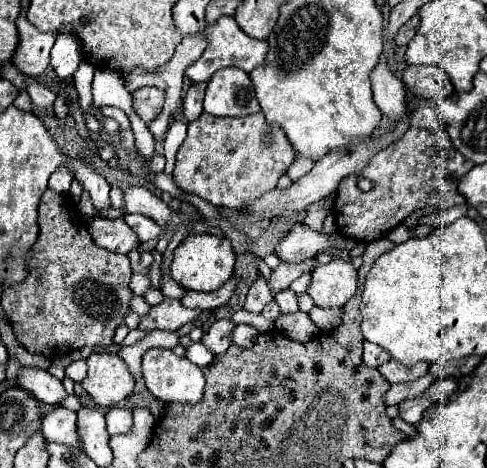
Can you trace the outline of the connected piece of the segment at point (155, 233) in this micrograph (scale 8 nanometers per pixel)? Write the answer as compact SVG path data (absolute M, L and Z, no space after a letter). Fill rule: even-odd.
M126 214L124 220L138 234L140 242L148 242L148 240L154 240L154 238L160 236L160 224L156 224L148 216L142 216L142 214Z

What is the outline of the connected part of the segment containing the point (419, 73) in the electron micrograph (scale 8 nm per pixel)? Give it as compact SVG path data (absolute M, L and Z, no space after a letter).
M408 66L402 80L418 98L446 98L454 92L450 76L438 66Z

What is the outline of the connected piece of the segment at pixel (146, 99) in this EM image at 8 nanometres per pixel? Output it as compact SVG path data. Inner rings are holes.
M140 88L138 94L132 94L134 110L146 124L150 124L162 112L164 106L164 92L158 88L150 88L150 90L154 90L156 94L148 94L148 88Z

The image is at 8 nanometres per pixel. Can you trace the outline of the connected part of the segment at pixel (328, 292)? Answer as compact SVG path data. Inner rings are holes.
M334 258L328 264L314 268L308 294L320 308L342 308L354 296L356 288L356 268L344 258Z

